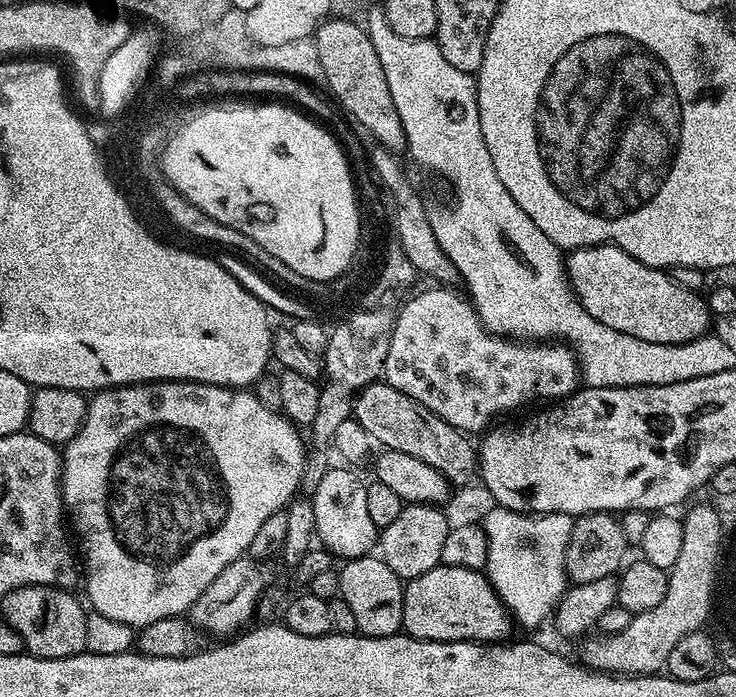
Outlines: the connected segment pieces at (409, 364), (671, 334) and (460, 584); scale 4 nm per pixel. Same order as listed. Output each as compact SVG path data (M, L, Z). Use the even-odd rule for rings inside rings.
M430 286L425 292L417 294L413 300L408 300L395 313L394 323L392 325L392 334L389 338L389 350L386 351L386 358L383 366L383 379L390 385L394 386L394 390L402 390L410 398L414 398L422 406L426 406L426 410L430 410L438 418L442 418L450 426L459 428L465 434L483 433L485 430L493 427L495 416L500 416L503 412L512 412L515 408L524 408L527 404L532 404L536 399L544 400L540 402L559 402L565 396L572 395L577 391L578 385L581 383L580 365L573 353L567 347L561 346L556 342L521 342L506 336L495 336L493 332L485 328L484 323L480 320L479 314L476 313L476 307L471 299L463 291L455 292L457 289L452 286Z
M613 244L569 251L566 271L582 310L610 330L655 344L685 344L709 331L710 311L699 295L675 284L667 271L648 268Z
M440 564L434 570L426 570L426 574L418 574L418 578L404 584L404 619L403 631L419 640L479 640L481 642L504 642L509 639L508 631L514 628L508 615L508 609L496 596L496 591L483 571L462 566Z

